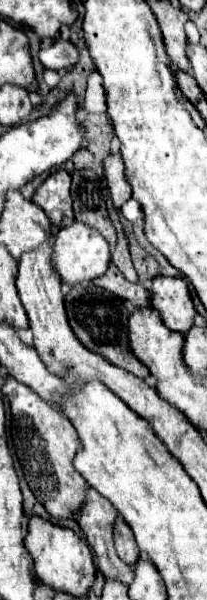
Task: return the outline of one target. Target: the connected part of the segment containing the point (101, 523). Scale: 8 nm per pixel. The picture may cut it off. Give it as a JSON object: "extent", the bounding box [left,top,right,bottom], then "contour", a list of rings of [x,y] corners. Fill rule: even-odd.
{"extent":[77,487,131,583],"contour":[[[93,487],[87,489],[85,503],[77,513],[77,523],[81,531],[85,533],[93,553],[97,555],[97,567],[101,569],[103,575],[107,571],[115,571],[115,575],[123,575],[123,583],[131,583],[131,571],[129,567],[117,557],[115,547],[113,547],[113,521],[117,517],[115,507],[99,495]]]}

